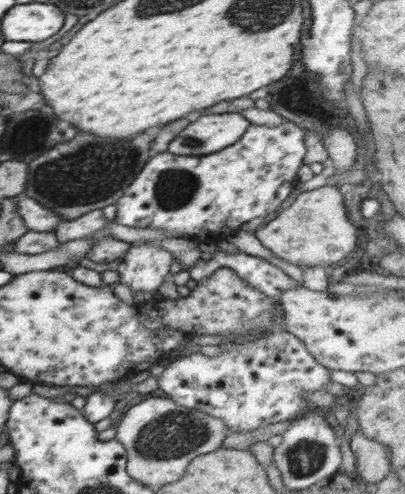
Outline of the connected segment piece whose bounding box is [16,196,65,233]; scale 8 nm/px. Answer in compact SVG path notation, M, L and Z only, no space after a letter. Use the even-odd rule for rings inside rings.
M19 196L16 200L18 214L21 214L22 220L30 231L54 233L65 221L59 217L59 214L53 213L53 210L47 209L34 199Z

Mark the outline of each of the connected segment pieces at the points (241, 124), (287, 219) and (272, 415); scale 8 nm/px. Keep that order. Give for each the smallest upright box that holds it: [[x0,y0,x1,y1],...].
[[168,114,251,156],[255,183,358,269],[157,327,332,434]]

